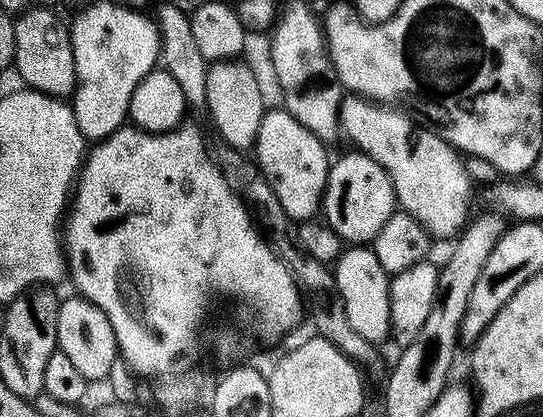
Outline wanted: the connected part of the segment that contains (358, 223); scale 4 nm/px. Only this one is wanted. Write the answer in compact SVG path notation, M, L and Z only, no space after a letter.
M361 152L335 157L330 163L330 175L322 193L321 217L346 244L370 244L396 212L392 180L368 155Z

